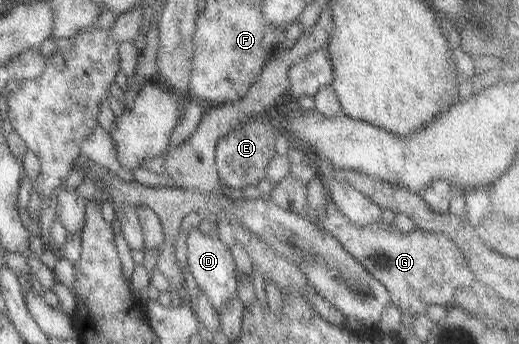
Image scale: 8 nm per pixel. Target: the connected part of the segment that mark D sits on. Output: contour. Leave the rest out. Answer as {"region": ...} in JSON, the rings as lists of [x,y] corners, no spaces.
{"region":[[[196,226],[192,227],[189,234],[185,236],[185,244],[187,245],[186,268],[194,279],[196,288],[201,290],[218,314],[218,310],[223,308],[228,300],[236,296],[237,270],[231,257],[231,250],[213,234],[201,234]]]}

